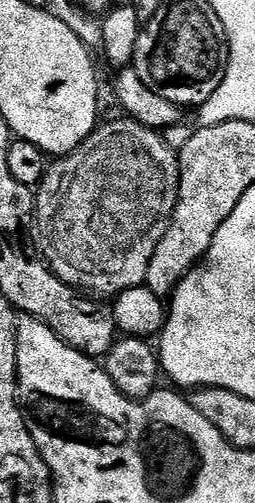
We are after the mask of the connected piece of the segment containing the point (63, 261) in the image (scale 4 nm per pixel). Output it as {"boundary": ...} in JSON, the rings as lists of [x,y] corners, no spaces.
{"boundary":[[[130,118],[122,119],[115,120],[112,124],[100,123],[80,148],[75,148],[67,156],[56,159],[46,169],[43,180],[37,185],[35,192],[37,236],[42,244],[42,255],[53,270],[53,274],[61,278],[61,282],[65,282],[70,288],[80,289],[99,298],[107,298],[103,296],[114,298],[121,292],[130,292],[146,285],[153,250],[157,250],[161,238],[165,238],[165,230],[171,224],[171,215],[175,213],[175,204],[179,200],[179,158],[177,152],[163,140],[163,132],[154,128],[146,128],[141,122]]]}

